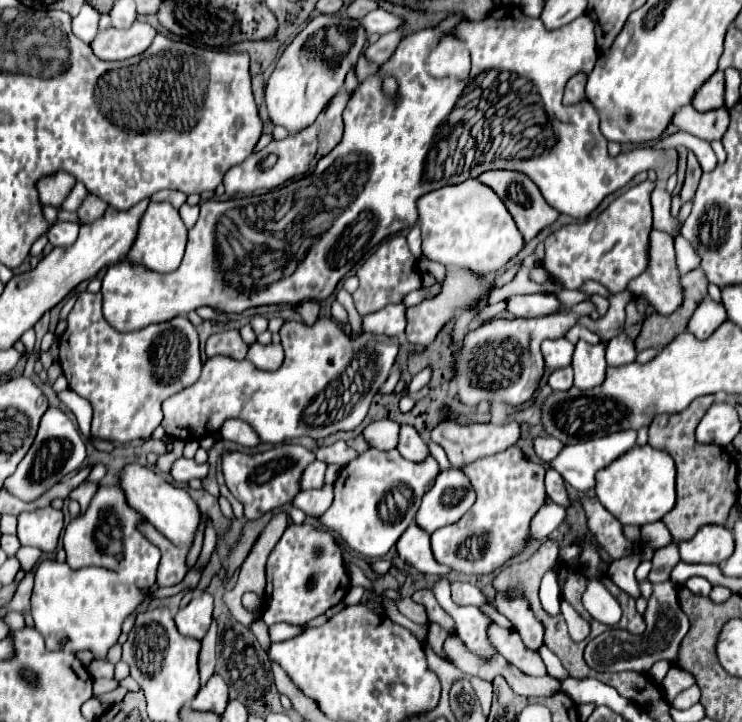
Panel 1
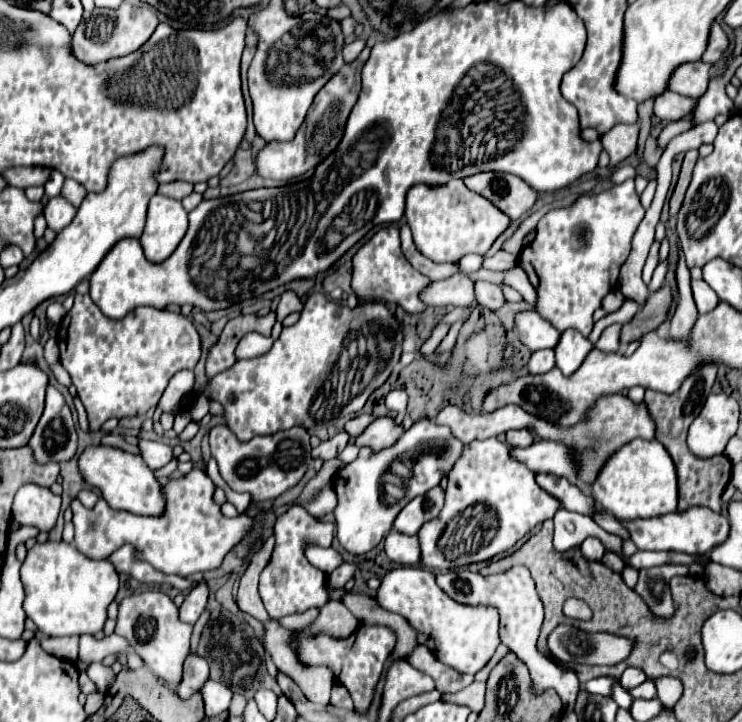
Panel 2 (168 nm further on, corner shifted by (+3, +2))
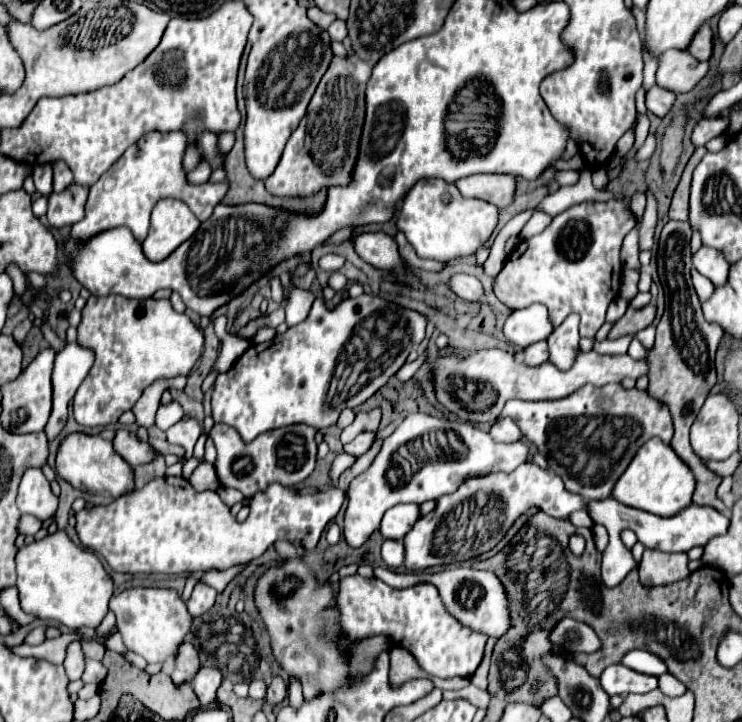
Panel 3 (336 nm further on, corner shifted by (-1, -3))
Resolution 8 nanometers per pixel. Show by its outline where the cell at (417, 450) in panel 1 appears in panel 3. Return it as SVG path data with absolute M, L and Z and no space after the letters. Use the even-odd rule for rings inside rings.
M368 431L368 433L360 433L352 443L348 443L348 445L344 445L344 451L346 453L350 453L350 455L354 455L354 457L360 457L360 455L364 455L370 447L372 447L372 443L374 443L374 439L376 439L376 431Z

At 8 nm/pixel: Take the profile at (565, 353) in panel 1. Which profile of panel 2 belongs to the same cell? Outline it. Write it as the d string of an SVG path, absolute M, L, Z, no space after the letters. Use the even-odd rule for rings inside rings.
M536 310L518 312L514 316L514 330L518 332L520 342L528 346L532 352L536 352L538 348L554 348L560 336L560 332Z

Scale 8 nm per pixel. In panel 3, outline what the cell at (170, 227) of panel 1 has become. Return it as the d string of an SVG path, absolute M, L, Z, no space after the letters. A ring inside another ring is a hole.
M160 199L152 209L150 233L144 239L144 255L150 261L164 261L180 243L190 239L200 221L180 199Z

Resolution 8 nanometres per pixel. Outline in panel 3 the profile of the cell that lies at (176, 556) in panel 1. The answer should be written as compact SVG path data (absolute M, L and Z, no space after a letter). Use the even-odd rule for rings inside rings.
M164 477L164 479L154 479L150 481L146 487L142 489L136 489L134 493L126 495L126 497L120 497L116 501L112 501L110 505L94 505L90 509L82 509L80 513L76 513L76 533L78 533L78 539L80 543L90 549L90 551L96 551L98 555L102 555L106 559L106 563L110 565L112 571L118 571L118 573L164 573L164 575L192 575L196 571L210 571L210 569L218 569L218 571L224 571L224 569L230 569L234 565L240 565L240 563L248 563L256 557L260 557L270 545L274 545L278 539L286 539L290 543L296 543L300 541L304 545L304 549L314 549L324 527L336 517L336 513L340 511L342 503L344 503L346 495L344 491L340 489L328 489L328 491L322 491L322 493L308 493L308 495L298 495L294 489L288 489L288 487L282 487L282 485L270 485L270 489L266 489L264 493L256 493L252 497L252 503L250 503L250 515L244 523L238 523L232 515L230 515L230 509L224 505L224 501L220 499L220 495L216 491L196 491L184 477Z

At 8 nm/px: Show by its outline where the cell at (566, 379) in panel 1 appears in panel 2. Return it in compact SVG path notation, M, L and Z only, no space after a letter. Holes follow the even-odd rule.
M546 348L546 350L538 350L538 352L532 352L530 360L528 360L528 372L530 374L542 374L542 372L548 372L550 368L554 368L554 350Z

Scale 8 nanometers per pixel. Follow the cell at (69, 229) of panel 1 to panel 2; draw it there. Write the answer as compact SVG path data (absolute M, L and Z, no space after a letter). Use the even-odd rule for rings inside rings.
M54 196L44 206L44 216L46 216L48 228L52 228L54 232L60 232L64 226L72 222L72 218L76 216L76 208L66 198Z

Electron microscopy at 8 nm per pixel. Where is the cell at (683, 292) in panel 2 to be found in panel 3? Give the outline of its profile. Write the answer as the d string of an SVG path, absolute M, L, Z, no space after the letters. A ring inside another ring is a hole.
M668 221L660 233L658 245L658 275L664 285L666 311L656 327L656 347L650 353L650 375L648 375L648 393L650 397L668 405L674 421L672 449L676 455L690 467L696 477L696 491L692 497L694 505L708 505L718 511L724 509L724 503L716 497L716 489L722 483L718 473L710 471L698 455L692 453L688 435L690 425L700 413L710 389L716 385L716 351L724 337L724 331L718 325L706 323L698 295L690 279L692 259L690 259L690 225L684 221ZM692 363L692 365L688 365Z

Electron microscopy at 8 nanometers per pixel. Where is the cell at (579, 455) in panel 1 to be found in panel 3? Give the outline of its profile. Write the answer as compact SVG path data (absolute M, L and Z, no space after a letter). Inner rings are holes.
M428 413L408 415L400 427L384 439L374 463L352 479L346 495L348 507L344 515L344 537L352 549L362 547L378 525L386 509L398 503L424 503L454 493L468 477L488 475L494 471L514 471L518 465L528 463L532 453L524 441L498 443L486 431L470 423L438 419Z

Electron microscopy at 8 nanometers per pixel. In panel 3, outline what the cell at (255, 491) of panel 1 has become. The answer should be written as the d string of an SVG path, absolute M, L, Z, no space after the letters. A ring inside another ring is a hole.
M214 425L210 429L210 437L216 445L216 473L224 487L238 489L244 497L252 497L262 489L268 489L272 483L280 483L284 487L294 487L302 483L312 471L316 463L316 429L308 425L290 425L282 429L274 429L272 433L258 435L252 443L244 443L238 437L238 431L230 425Z

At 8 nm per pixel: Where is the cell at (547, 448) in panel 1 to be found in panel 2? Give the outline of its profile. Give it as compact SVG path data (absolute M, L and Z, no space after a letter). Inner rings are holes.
M508 430L506 432L506 442L510 446L526 446L526 444L532 444L532 434L530 430Z

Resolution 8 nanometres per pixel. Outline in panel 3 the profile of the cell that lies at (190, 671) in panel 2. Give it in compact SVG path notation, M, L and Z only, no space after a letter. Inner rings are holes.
M190 643L180 645L176 667L174 667L174 673L172 673L174 685L182 685L182 683L192 681L196 677L196 673L198 673L200 667L202 667L200 665L200 655L194 649L194 645L190 645Z

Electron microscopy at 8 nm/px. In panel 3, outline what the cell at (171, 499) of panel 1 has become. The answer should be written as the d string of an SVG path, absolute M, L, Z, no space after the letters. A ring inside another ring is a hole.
M74 433L66 437L60 445L58 457L56 457L58 473L64 477L72 487L84 491L84 493L96 493L102 497L122 497L122 493L130 493L134 489L134 469L114 453L114 447L110 441L102 439L100 435L84 435Z

